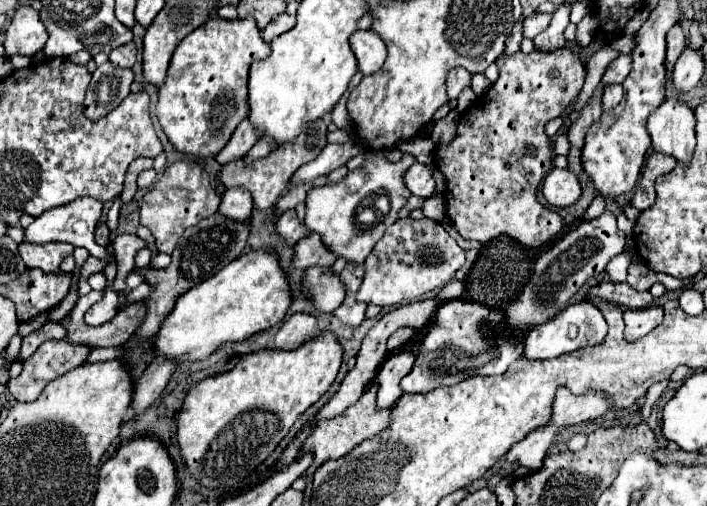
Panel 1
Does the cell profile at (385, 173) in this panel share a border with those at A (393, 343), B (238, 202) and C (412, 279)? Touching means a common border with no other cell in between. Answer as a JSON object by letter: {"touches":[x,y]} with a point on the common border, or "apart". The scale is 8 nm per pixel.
{"A":"apart","B":"apart","C":{"touches":[379,239]}}

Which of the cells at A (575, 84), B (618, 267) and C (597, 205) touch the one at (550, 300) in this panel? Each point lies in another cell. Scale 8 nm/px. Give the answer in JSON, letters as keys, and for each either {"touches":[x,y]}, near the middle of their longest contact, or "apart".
{"A":{"touches":[552,241]},"B":{"touches":[611,259]},"C":{"touches":[595,217]}}

